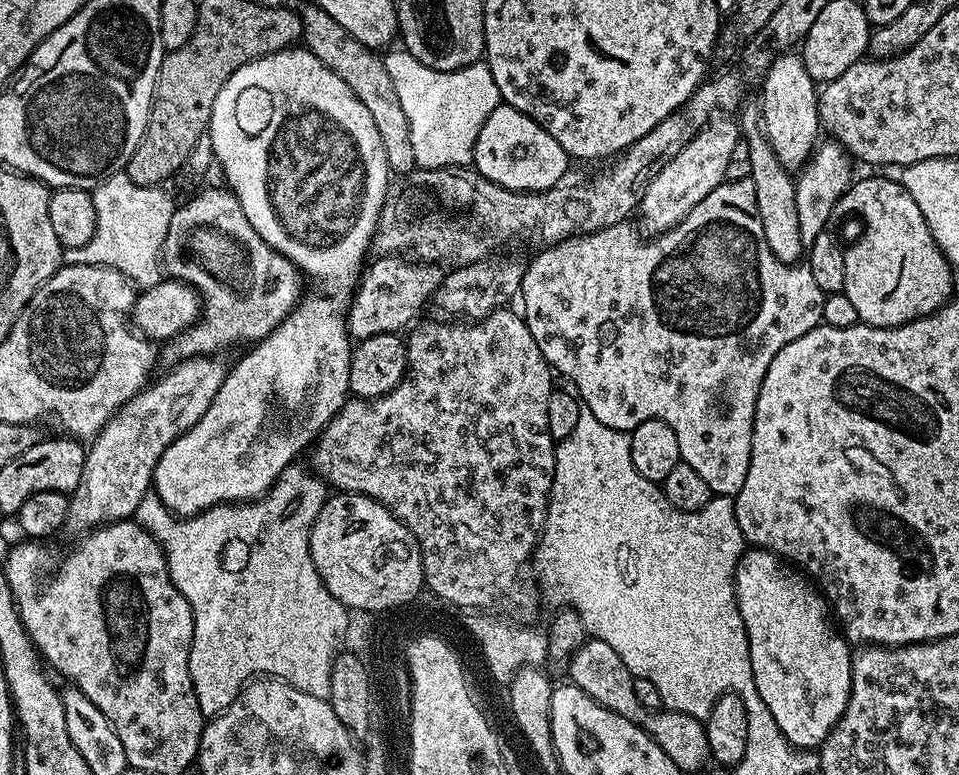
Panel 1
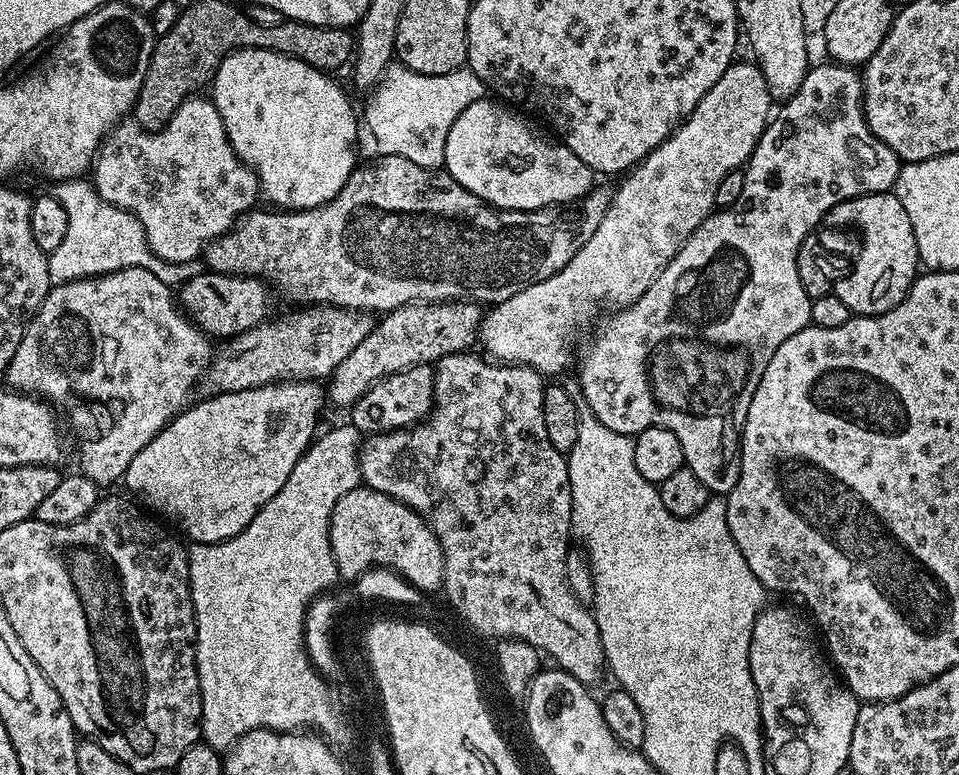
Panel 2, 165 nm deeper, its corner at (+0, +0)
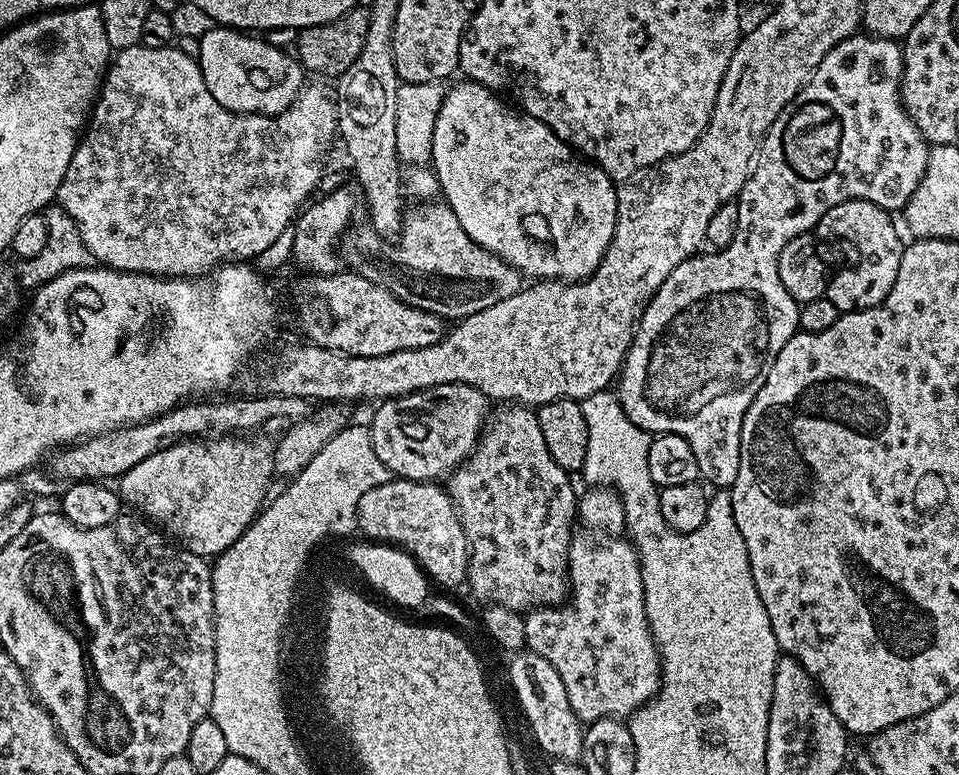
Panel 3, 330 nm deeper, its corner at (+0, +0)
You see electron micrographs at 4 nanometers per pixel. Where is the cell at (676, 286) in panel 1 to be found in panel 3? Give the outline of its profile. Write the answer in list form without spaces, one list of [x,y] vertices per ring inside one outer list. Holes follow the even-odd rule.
[[[853,34],[838,46],[834,46],[834,50],[830,50],[830,54],[822,58],[822,62],[814,70],[814,74],[808,79],[802,91],[784,107],[782,114],[778,114],[776,121],[768,127],[768,133],[764,135],[764,143],[760,145],[760,151],[754,161],[754,167],[736,200],[738,230],[734,234],[734,240],[725,248],[705,251],[678,265],[662,282],[662,286],[651,293],[650,299],[639,313],[638,323],[632,333],[632,343],[628,345],[628,352],[624,355],[624,363],[620,366],[618,379],[614,384],[615,394],[620,399],[622,410],[626,410],[626,418],[630,418],[630,422],[634,422],[634,426],[638,426],[643,432],[649,434],[669,432],[686,438],[686,442],[690,442],[690,450],[694,450],[694,462],[698,462],[701,477],[709,485],[712,483],[713,489],[731,489],[734,478],[738,478],[740,431],[746,410],[750,402],[754,402],[762,382],[766,382],[766,374],[770,374],[770,366],[774,358],[778,358],[782,346],[790,342],[790,338],[796,335],[800,327],[798,322],[800,305],[794,298],[790,298],[790,294],[786,294],[786,286],[782,286],[782,278],[778,278],[778,254],[782,254],[782,246],[786,246],[790,238],[811,233],[812,227],[815,229],[820,219],[831,208],[847,200],[874,202],[890,213],[899,213],[910,202],[911,195],[926,174],[930,145],[918,130],[918,126],[914,126],[903,102],[900,101],[900,79],[903,76],[904,50],[895,40],[871,34]]]

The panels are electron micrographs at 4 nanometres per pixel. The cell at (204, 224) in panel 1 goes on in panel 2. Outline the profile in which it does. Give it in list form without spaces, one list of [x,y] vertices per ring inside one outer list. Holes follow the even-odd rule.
[[[377,155],[375,159],[370,161],[369,164],[361,163],[353,168],[352,176],[346,182],[346,186],[342,186],[340,193],[329,204],[323,204],[320,208],[305,208],[303,212],[291,210],[268,210],[272,212],[253,210],[245,212],[239,223],[226,234],[222,234],[212,241],[204,249],[202,253],[203,263],[211,271],[224,272],[228,276],[259,276],[261,280],[271,285],[275,291],[277,288],[282,295],[289,296],[292,300],[298,300],[306,306],[331,306],[366,311],[370,314],[387,314],[393,312],[395,308],[417,302],[431,304],[433,302],[467,300],[481,306],[495,306],[506,302],[514,294],[526,290],[526,286],[534,286],[538,282],[550,278],[558,270],[562,270],[562,266],[566,266],[566,262],[570,262],[570,258],[574,258],[574,254],[578,254],[578,250],[582,250],[582,246],[586,242],[590,242],[594,230],[598,230],[598,222],[602,222],[602,218],[606,214],[610,199],[609,189],[606,190],[596,186],[583,200],[579,201],[577,208],[580,209],[577,212],[568,212],[572,210],[561,210],[556,206],[539,208],[533,212],[519,212],[518,210],[507,212],[505,208],[493,208],[486,201],[470,194],[470,190],[462,187],[453,176],[448,175],[447,171],[414,166],[414,162],[397,156]]]

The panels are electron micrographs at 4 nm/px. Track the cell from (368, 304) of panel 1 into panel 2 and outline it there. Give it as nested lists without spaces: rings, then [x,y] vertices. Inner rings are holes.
[[[308,306],[303,309],[305,311],[301,316],[292,316],[289,320],[275,320],[275,318],[269,319],[267,322],[254,326],[250,330],[246,330],[242,334],[231,337],[227,341],[228,344],[224,349],[217,351],[213,355],[212,363],[209,364],[206,373],[206,384],[208,380],[208,392],[215,394],[218,392],[237,392],[238,390],[246,390],[247,388],[257,388],[263,384],[270,384],[273,382],[312,382],[321,376],[321,378],[327,378],[332,375],[332,371],[338,366],[338,362],[344,361],[347,356],[358,347],[358,342],[362,342],[362,338],[366,338],[366,334],[370,334],[370,330],[374,327],[374,320],[371,315],[366,311],[361,310],[349,310],[346,308],[334,308],[331,306]]]

